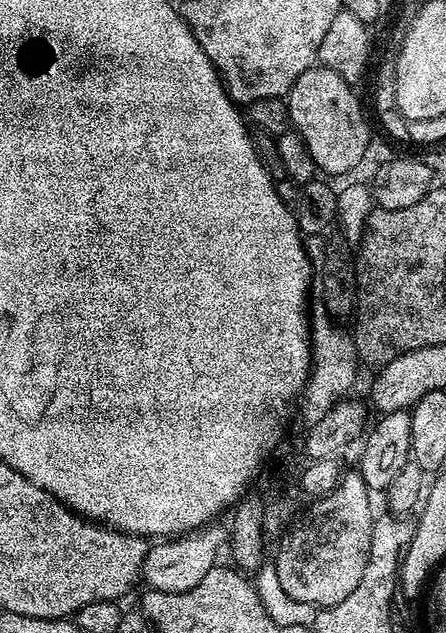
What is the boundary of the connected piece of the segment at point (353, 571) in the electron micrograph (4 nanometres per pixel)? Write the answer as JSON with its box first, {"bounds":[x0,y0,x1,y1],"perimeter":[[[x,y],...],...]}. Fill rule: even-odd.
{"bounds":[275,470,375,609],"perimeter":[[[346,470],[333,491],[311,502],[309,512],[301,520],[298,518],[289,532],[286,530],[280,536],[275,566],[279,585],[283,585],[287,597],[295,597],[295,601],[320,609],[339,605],[339,601],[359,585],[363,569],[367,569],[367,553],[371,553],[375,512],[369,498],[371,492],[360,470]]]}

